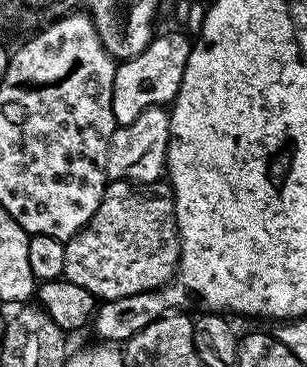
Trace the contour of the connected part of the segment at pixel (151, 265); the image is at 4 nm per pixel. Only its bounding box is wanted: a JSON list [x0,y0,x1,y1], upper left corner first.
[64,180,181,301]

